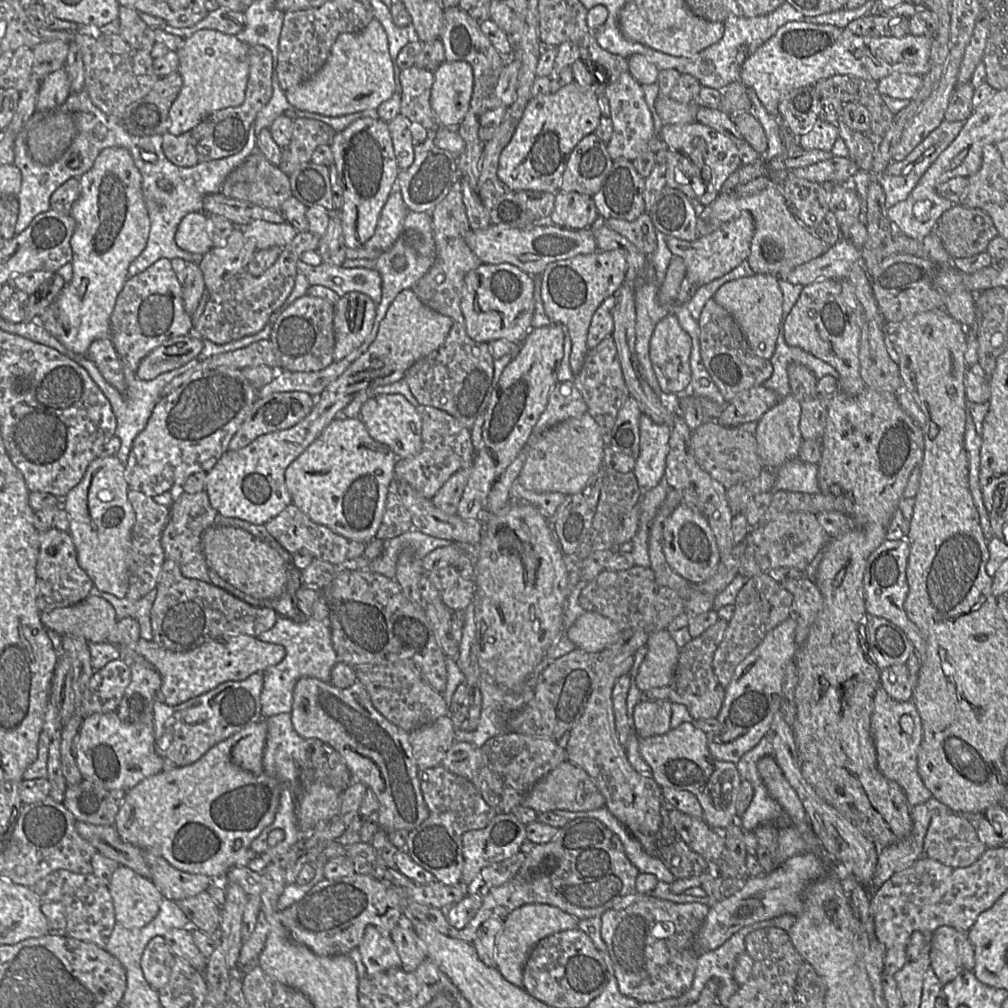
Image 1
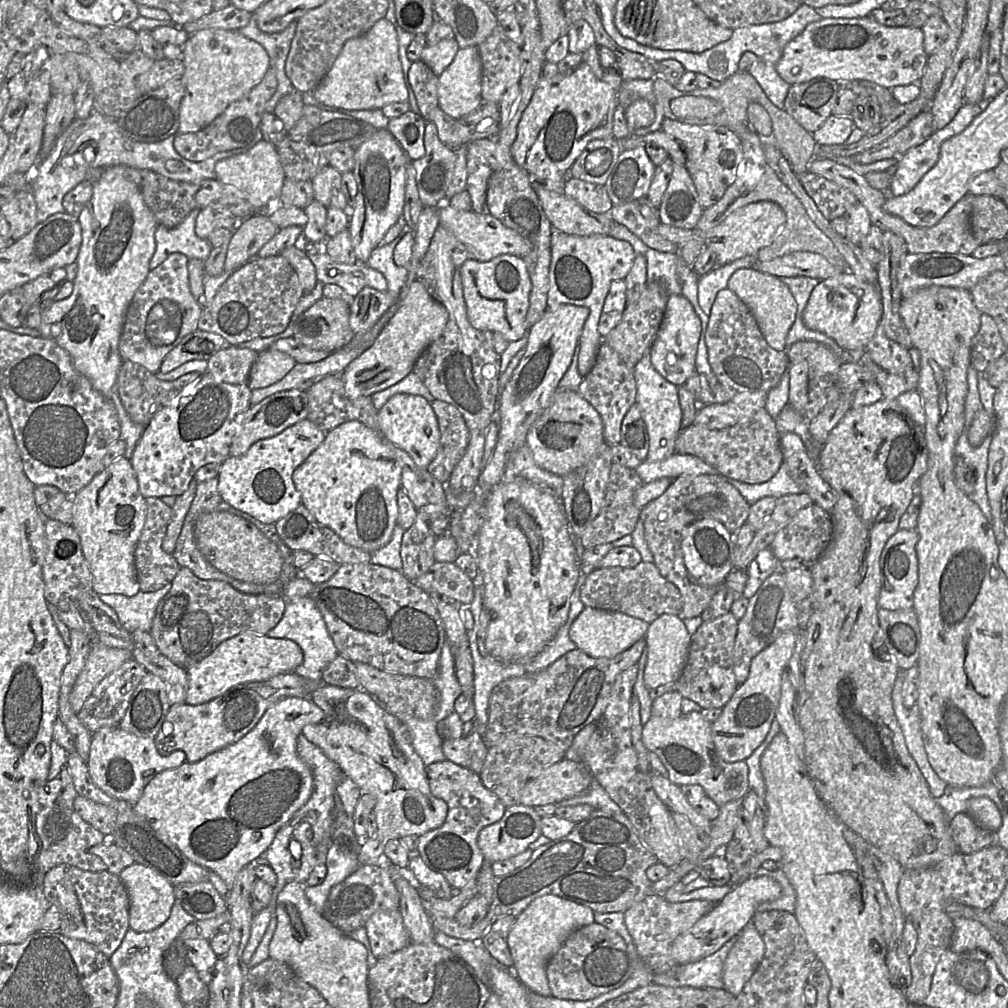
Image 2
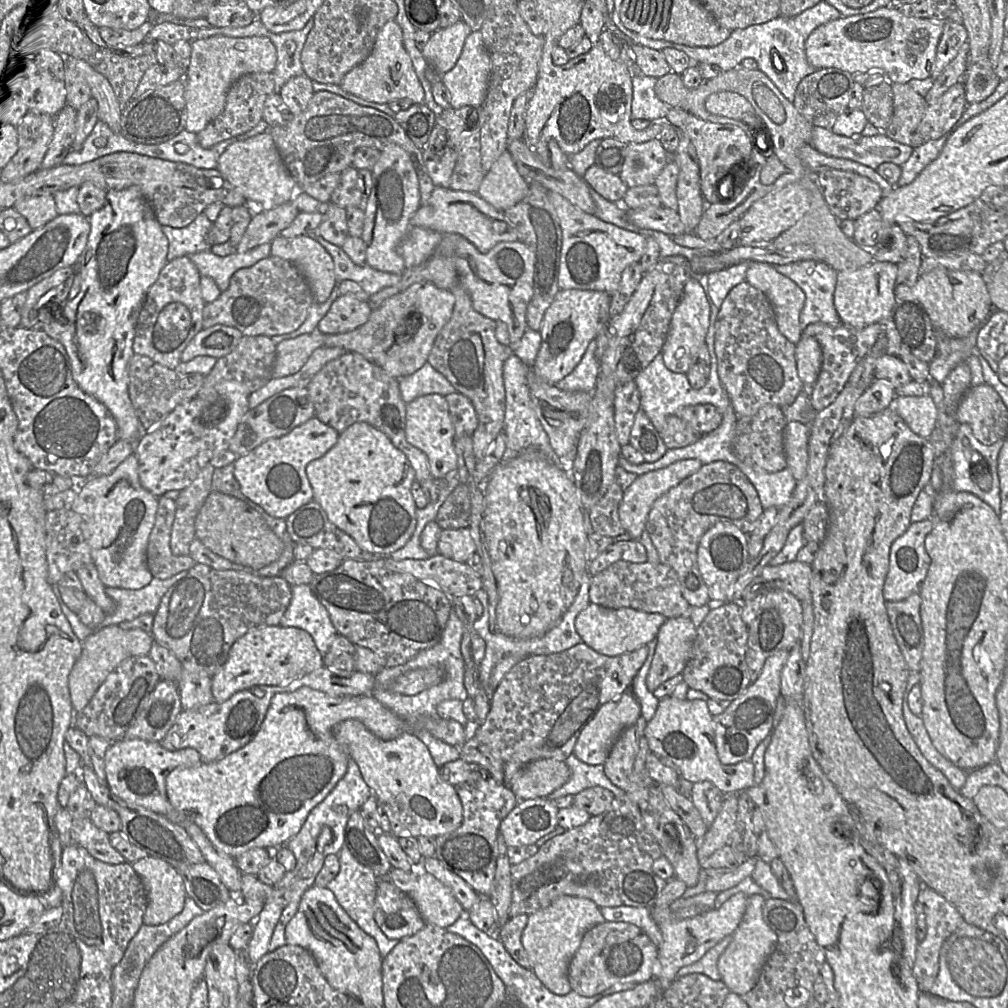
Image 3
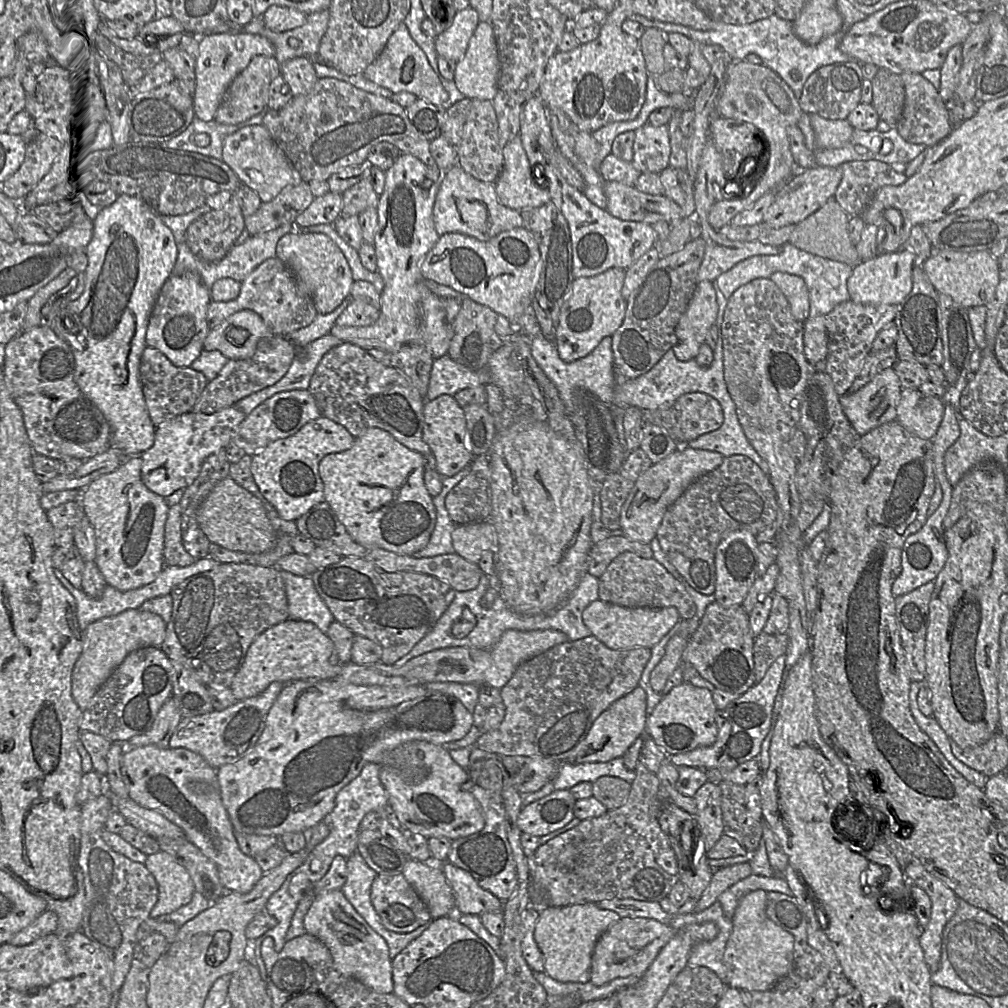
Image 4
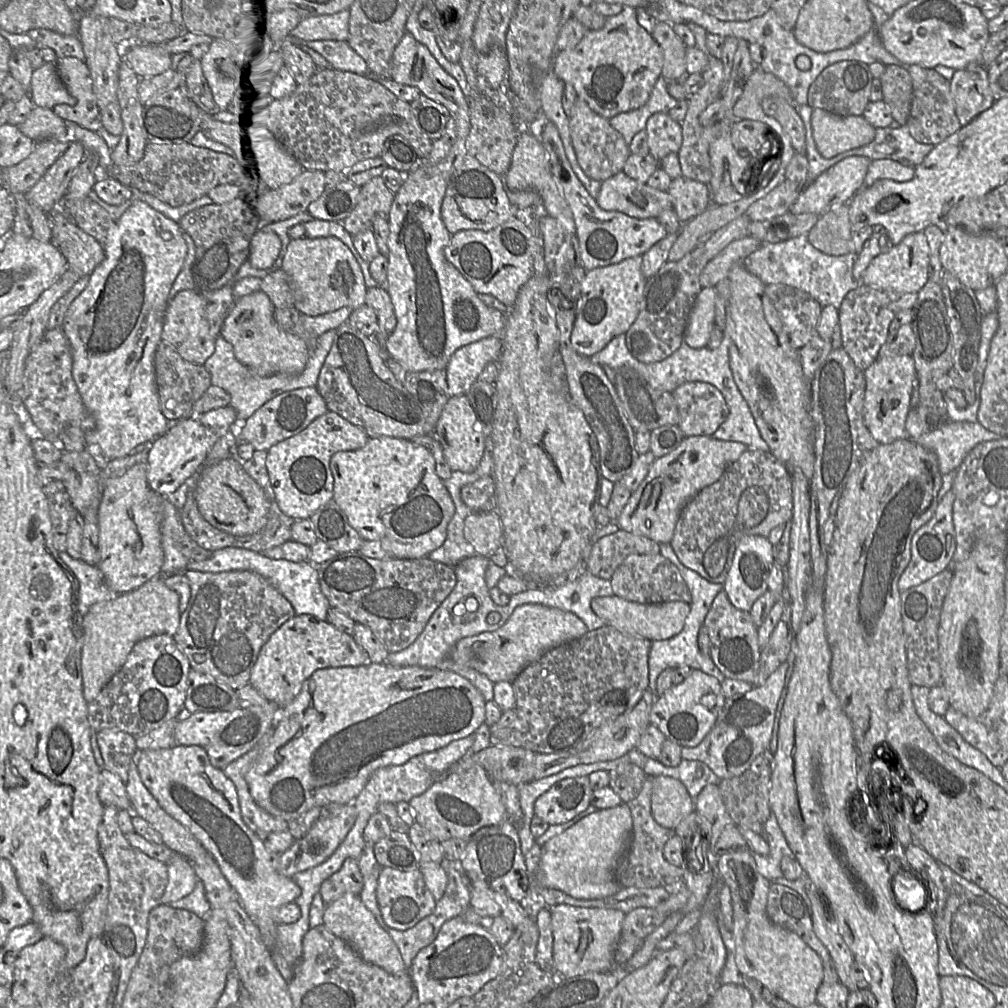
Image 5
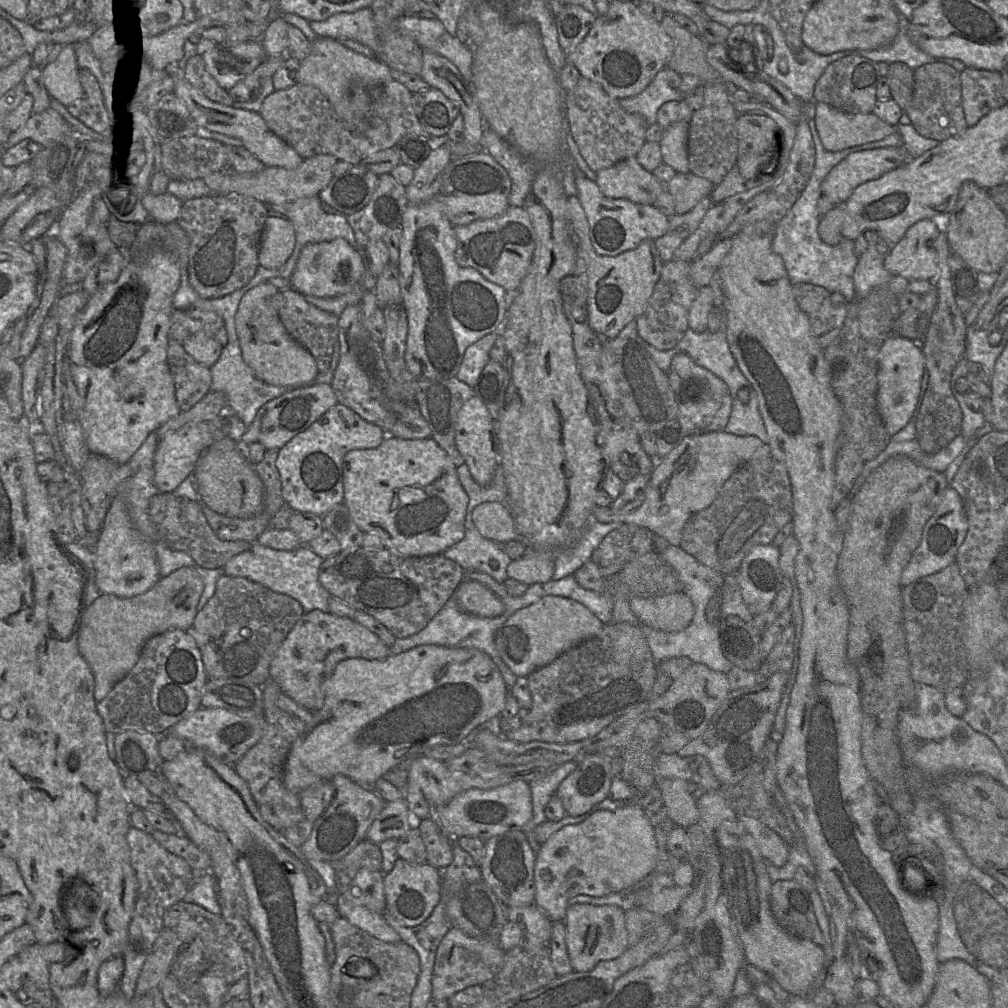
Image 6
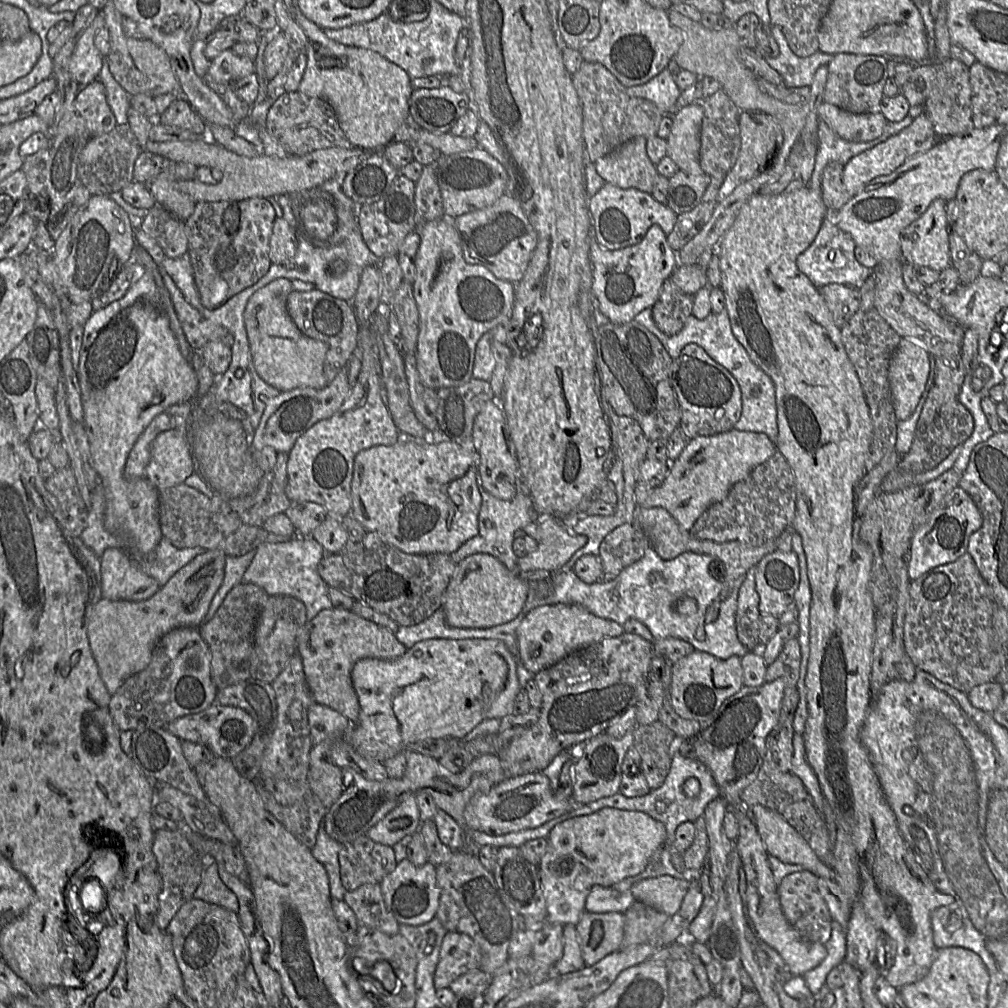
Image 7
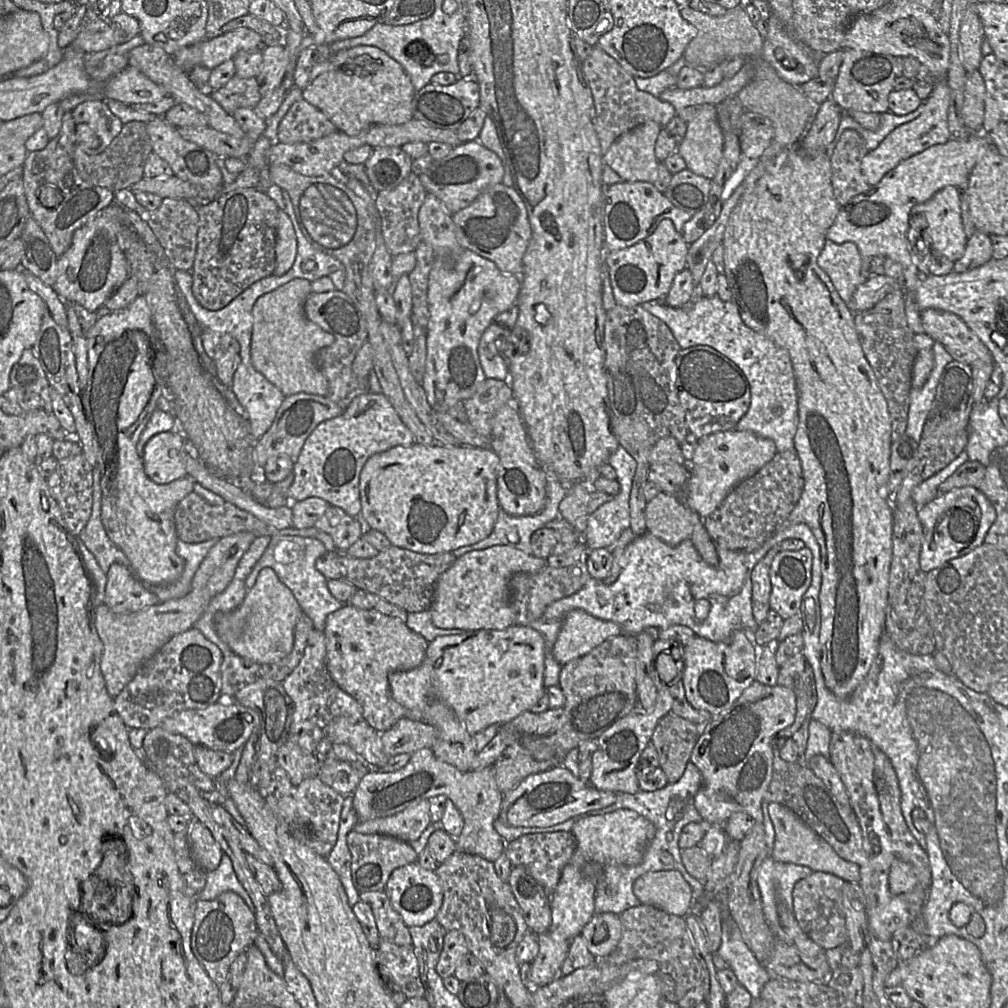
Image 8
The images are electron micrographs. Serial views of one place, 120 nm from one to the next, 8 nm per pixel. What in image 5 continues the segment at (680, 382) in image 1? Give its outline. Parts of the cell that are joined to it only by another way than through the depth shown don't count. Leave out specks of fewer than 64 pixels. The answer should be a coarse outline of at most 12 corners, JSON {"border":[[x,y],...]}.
{"border":[[715,287],[698,293],[684,342],[706,347],[715,326]]}

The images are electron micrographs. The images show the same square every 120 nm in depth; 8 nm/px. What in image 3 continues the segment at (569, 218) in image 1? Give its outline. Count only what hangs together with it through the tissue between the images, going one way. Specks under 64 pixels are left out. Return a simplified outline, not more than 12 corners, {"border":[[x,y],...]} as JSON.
{"border":[[597,165],[583,179],[594,191],[621,203],[629,189],[618,174]]}

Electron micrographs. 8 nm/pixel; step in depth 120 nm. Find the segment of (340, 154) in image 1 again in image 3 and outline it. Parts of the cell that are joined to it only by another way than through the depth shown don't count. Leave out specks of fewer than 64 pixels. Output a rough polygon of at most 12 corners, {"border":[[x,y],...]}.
{"border":[[380,150],[361,239],[366,264],[402,275],[398,246],[419,209],[408,153]]}

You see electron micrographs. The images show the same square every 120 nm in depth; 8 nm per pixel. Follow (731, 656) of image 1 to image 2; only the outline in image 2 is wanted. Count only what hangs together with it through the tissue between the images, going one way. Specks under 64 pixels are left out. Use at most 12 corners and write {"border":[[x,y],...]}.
{"border":[[782,572],[748,600],[733,648],[737,683],[752,659],[799,629]]}

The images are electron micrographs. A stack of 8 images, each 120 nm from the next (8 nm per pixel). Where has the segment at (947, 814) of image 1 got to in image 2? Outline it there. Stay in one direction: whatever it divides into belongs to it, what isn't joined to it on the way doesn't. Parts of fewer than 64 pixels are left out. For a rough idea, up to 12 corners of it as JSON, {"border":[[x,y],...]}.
{"border":[[968,813],[949,820],[958,853],[972,854],[995,843]]}

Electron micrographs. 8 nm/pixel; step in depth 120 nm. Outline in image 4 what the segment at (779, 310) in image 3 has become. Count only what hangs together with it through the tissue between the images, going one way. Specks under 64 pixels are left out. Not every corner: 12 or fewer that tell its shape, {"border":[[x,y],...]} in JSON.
{"border":[[785,272],[770,278],[785,295],[793,317],[809,317],[803,278]]}

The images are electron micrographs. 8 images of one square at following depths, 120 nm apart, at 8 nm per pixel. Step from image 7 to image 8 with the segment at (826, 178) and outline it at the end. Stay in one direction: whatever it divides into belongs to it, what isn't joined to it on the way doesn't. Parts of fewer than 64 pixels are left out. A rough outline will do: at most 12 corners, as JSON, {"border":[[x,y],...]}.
{"border":[[855,130],[831,151],[831,182],[841,206],[873,188],[861,170],[868,152]]}

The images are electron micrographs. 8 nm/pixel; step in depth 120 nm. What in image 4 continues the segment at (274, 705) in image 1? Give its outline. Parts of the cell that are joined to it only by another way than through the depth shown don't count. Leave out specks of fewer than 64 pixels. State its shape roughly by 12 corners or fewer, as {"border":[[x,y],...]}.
{"border":[[282,570],[289,619],[326,633],[334,617],[312,577]]}

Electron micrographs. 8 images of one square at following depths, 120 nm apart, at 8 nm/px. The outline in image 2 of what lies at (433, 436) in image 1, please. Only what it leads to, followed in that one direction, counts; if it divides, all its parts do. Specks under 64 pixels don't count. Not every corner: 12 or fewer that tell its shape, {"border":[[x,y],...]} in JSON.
{"border":[[432,400],[440,441],[426,470],[447,483],[469,443],[460,411]]}

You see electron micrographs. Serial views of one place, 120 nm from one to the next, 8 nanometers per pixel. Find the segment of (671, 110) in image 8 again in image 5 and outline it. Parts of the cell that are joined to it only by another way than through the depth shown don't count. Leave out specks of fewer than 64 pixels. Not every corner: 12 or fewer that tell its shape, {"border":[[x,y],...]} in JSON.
{"border":[[577,97],[569,126],[577,161],[602,182],[623,170],[629,144]]}

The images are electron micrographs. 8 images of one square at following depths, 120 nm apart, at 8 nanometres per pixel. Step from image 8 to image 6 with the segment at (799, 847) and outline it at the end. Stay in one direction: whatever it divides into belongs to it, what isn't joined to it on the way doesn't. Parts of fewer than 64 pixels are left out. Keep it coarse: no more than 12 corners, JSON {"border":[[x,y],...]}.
{"border":[[738,816],[761,855],[781,867],[790,844],[759,820]]}

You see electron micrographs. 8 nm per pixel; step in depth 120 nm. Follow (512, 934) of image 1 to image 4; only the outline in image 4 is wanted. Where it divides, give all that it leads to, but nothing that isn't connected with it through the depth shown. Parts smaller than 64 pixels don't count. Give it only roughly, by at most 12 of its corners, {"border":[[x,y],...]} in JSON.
{"border":[[592,903],[548,906],[534,940],[545,973],[589,981],[596,942],[620,916]]}

